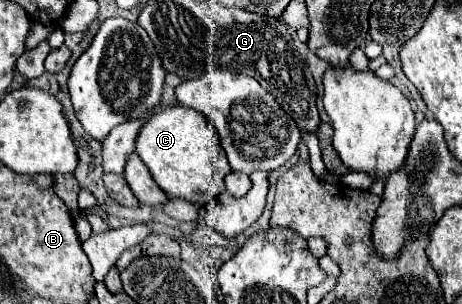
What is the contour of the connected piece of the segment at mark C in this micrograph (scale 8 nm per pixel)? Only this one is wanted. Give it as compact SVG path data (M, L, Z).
M183 105L165 107L151 115L137 137L137 155L151 171L155 183L171 199L187 199L199 207L211 203L225 191L223 177L231 171L213 123L201 113Z

